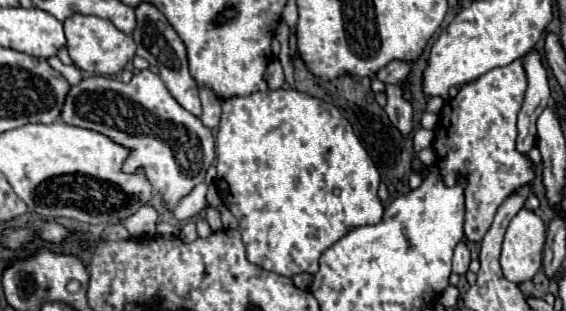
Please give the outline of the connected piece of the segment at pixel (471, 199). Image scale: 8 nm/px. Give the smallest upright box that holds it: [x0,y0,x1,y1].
[434,59,534,241]

